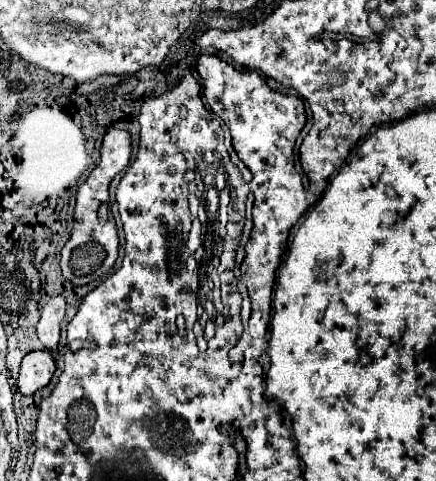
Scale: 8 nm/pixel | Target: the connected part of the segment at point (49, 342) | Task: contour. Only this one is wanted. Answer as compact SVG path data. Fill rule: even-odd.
M57 295L43 307L41 319L37 323L37 337L45 345L45 349L51 351L59 345L59 331L63 319L65 319L65 297Z

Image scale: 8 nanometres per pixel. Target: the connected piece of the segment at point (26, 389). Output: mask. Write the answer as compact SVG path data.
M31 351L23 357L17 387L23 395L33 395L43 389L55 373L55 359L49 351Z

